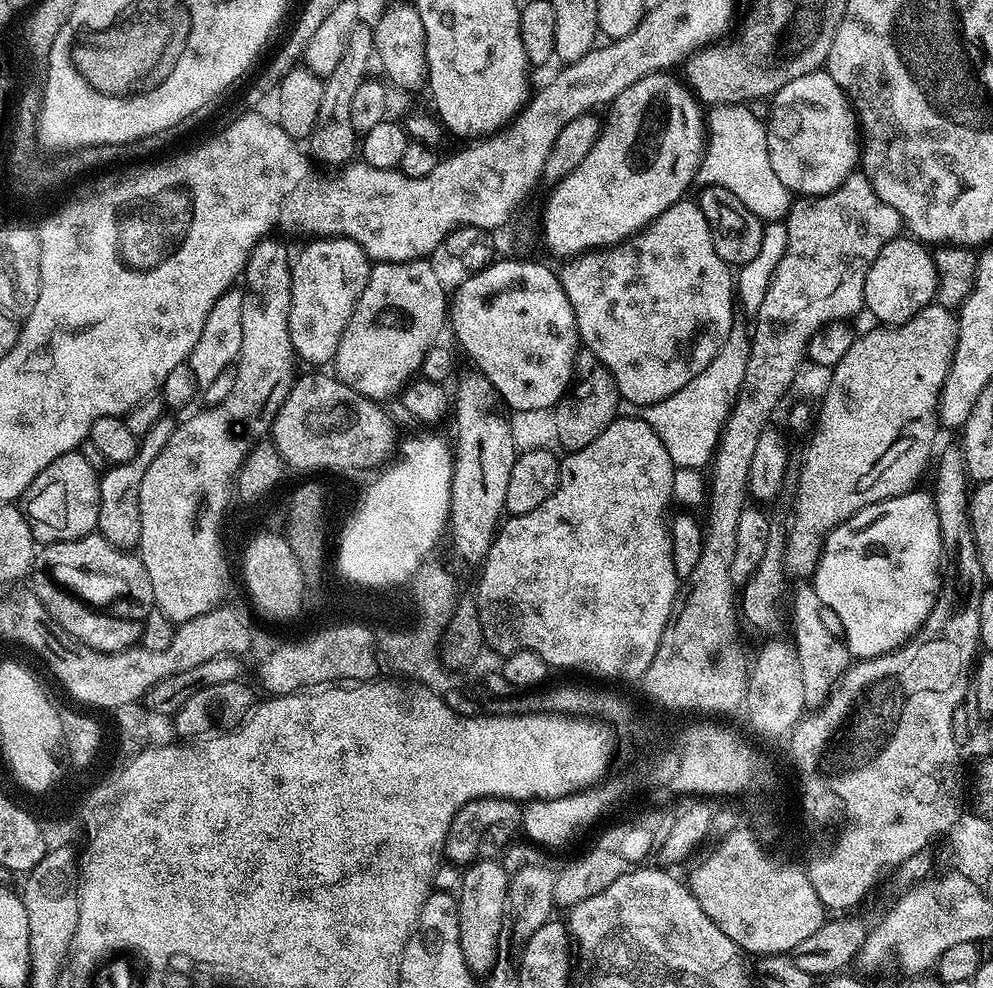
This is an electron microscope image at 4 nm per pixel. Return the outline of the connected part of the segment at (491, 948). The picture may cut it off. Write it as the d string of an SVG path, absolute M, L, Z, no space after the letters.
M497 859L474 860L465 867L460 884L460 892L457 893L459 906L459 942L462 946L463 956L467 960L469 968L482 972L490 967L496 960L498 938L502 926L506 924L508 912L508 882L510 874Z

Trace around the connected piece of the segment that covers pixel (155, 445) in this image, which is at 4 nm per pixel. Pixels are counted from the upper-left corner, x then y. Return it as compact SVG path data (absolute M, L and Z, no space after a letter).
M165 414L154 423L148 433L139 437L139 448L134 458L121 464L112 464L100 476L100 509L98 510L98 522L96 523L99 535L105 536L112 544L125 550L132 550L139 545L142 534L142 518L140 517L140 491L142 480L146 478L146 470L158 454L170 442L174 430L178 426L177 421L172 421L171 415Z

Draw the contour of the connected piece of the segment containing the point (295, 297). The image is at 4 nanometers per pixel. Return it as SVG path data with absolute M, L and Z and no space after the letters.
M316 238L292 264L288 333L293 353L308 366L328 366L336 359L342 334L368 281L370 261L364 249L347 238Z

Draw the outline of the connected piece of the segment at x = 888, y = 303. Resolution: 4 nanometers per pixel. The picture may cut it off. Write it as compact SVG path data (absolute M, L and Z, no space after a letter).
M901 234L895 240L886 242L866 274L866 312L881 325L895 326L917 316L935 298L936 267L932 261L932 252L921 241L908 234Z

